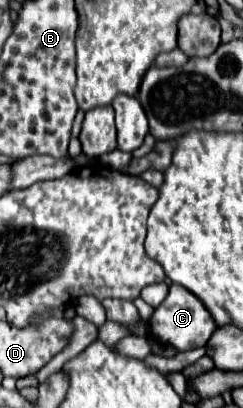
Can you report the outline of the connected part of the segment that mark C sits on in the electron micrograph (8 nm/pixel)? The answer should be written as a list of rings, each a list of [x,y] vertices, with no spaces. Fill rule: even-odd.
[[[171,285],[167,299],[151,315],[149,329],[157,341],[173,345],[173,347],[177,347],[177,351],[189,351],[189,349],[203,347],[209,341],[211,333],[217,329],[217,323],[213,321],[209,311],[203,307],[203,303],[191,291],[187,291],[181,285]]]

